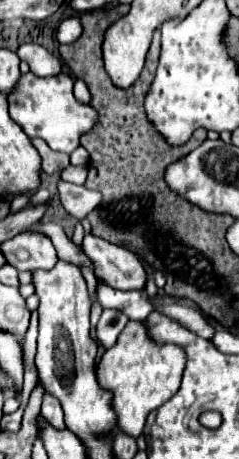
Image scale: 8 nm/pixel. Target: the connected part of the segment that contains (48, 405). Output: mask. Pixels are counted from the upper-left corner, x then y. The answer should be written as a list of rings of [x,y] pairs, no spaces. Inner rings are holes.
[[[43,395],[43,405],[41,405],[41,415],[45,421],[55,427],[55,429],[65,429],[65,419],[63,419],[63,409],[59,401],[51,395]]]

